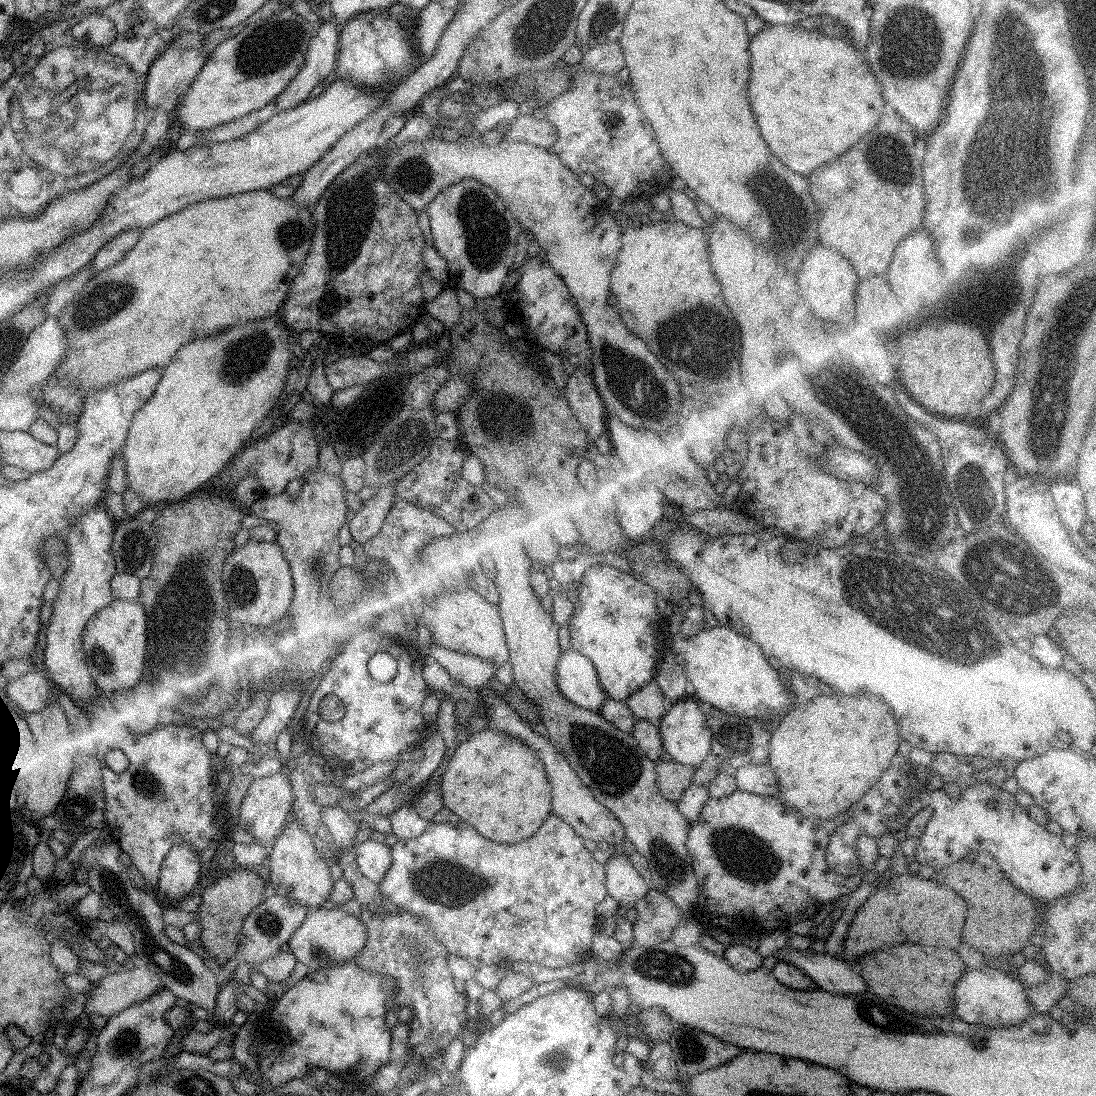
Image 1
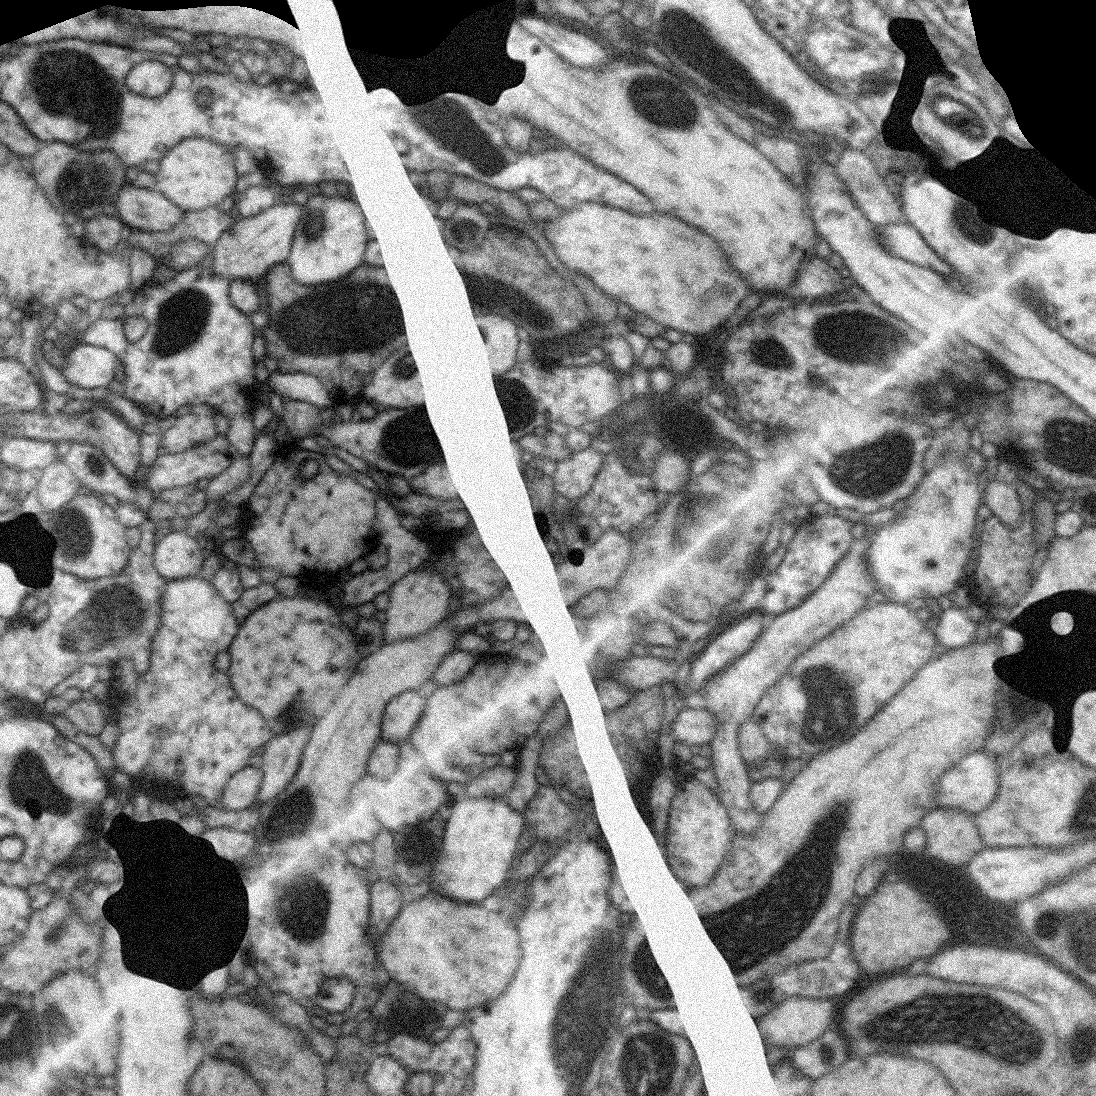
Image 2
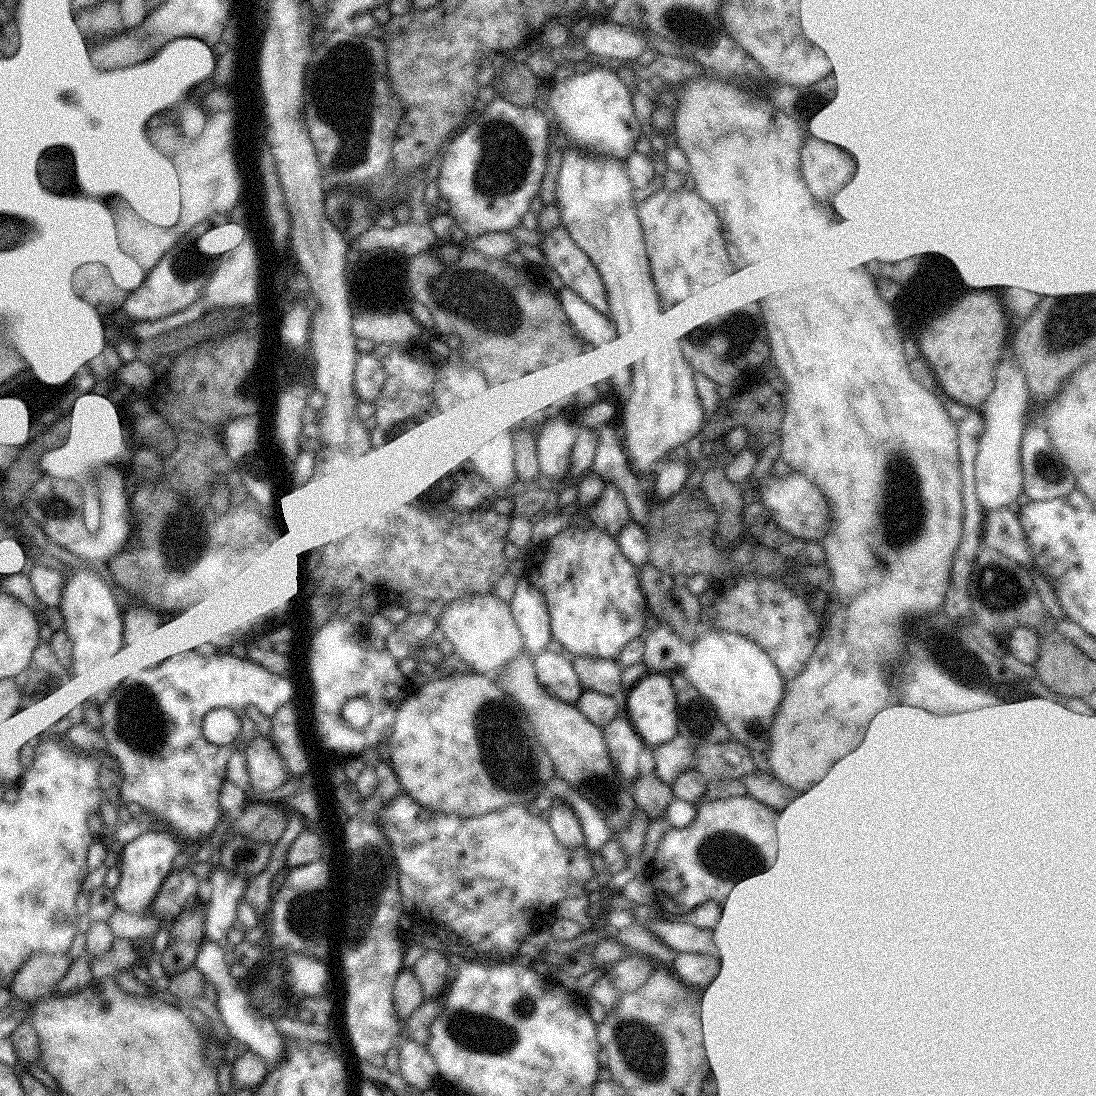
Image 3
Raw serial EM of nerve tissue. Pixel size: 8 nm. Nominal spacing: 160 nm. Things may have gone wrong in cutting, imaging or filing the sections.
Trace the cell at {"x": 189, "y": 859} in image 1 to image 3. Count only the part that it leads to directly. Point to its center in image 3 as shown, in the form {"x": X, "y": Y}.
{"x": 144, "y": 864}

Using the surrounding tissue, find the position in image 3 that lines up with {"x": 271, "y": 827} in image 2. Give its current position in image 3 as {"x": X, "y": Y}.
{"x": 617, "y": 830}

